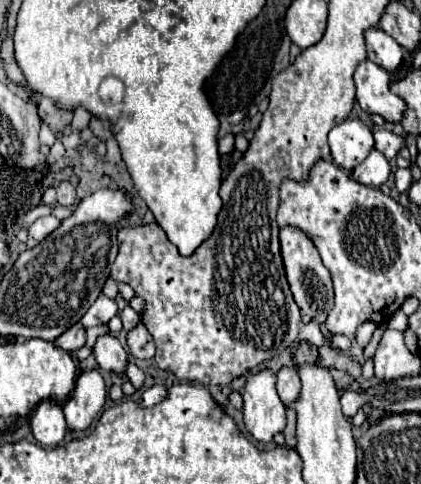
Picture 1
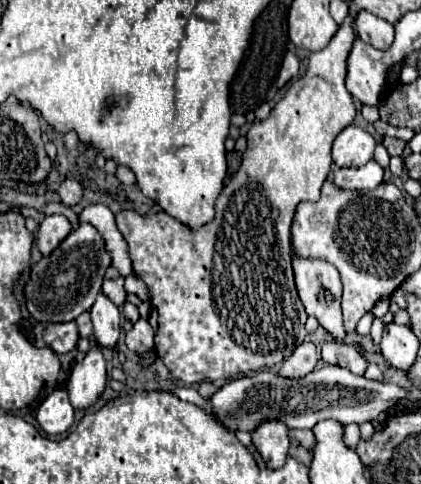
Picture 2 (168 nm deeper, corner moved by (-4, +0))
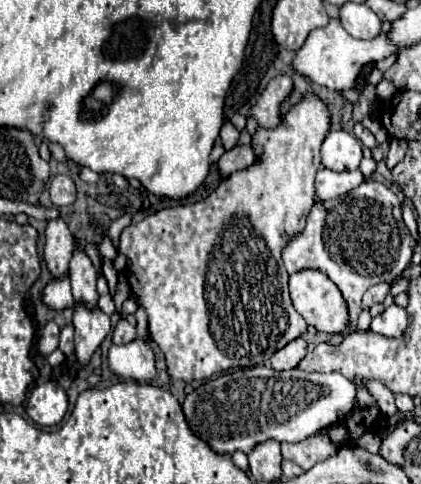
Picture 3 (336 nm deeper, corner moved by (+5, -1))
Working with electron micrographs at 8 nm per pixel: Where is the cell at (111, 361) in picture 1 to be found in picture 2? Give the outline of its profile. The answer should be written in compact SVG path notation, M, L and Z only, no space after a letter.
M99 293L95 305L91 307L91 321L95 327L93 337L99 343L99 347L115 349L121 335L121 313L103 293Z

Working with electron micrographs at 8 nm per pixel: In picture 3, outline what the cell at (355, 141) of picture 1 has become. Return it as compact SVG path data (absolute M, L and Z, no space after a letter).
M344 130L328 132L322 142L322 166L334 172L356 170L362 160L362 144Z

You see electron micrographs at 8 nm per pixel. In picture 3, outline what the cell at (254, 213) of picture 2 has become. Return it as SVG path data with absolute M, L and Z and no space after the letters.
M306 96L304 102L300 102L298 106L294 106L290 112L286 112L282 116L282 122L278 124L278 128L274 130L266 130L266 128L258 128L258 132L252 136L252 146L258 154L258 160L254 166L240 170L236 174L232 174L226 182L220 182L220 186L206 196L202 202L194 202L194 204L180 204L176 208L164 208L158 210L156 214L144 218L138 224L130 224L128 228L122 230L120 236L120 252L124 256L130 258L130 268L126 274L126 280L132 288L134 298L138 300L138 304L146 310L148 314L148 330L152 334L152 338L158 342L160 350L166 356L166 364L168 364L168 374L172 378L178 380L202 380L202 378L210 378L212 374L224 372L228 368L250 368L250 366L258 366L264 364L266 360L272 358L272 354L280 348L284 348L288 342L292 342L294 338L306 334L308 324L304 322L304 318L294 310L290 296L288 296L288 272L282 264L282 248L298 234L302 232L302 228L306 226L306 216L310 214L310 208L316 202L316 194L314 194L314 176L320 168L320 144L326 136L330 128L330 114L326 104L316 98L316 96Z

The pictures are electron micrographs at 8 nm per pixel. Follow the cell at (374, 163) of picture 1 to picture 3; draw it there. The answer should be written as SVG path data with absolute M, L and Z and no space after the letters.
M320 168L316 174L316 196L318 200L326 202L332 198L338 198L354 188L358 188L364 182L364 176L360 170L354 172L332 172L328 168Z

